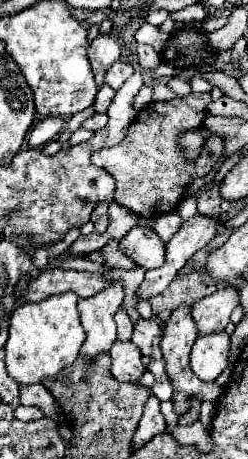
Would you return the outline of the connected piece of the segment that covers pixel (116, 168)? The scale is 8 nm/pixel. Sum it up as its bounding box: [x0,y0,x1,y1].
[91,93,223,219]

